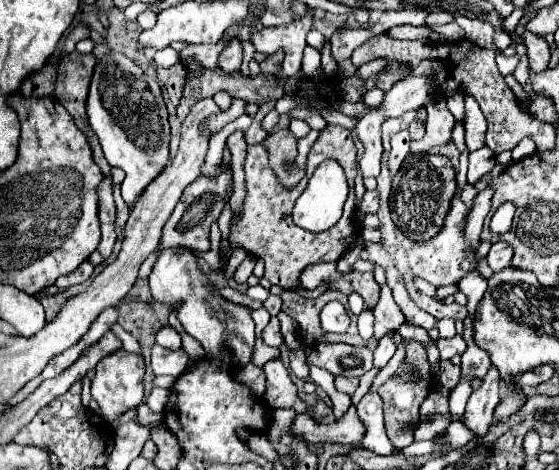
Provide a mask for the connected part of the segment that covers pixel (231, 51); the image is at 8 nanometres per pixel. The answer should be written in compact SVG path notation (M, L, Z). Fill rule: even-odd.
M238 37L230 39L228 45L224 47L222 55L220 55L220 69L224 69L226 73L232 73L232 71L238 71L240 65L242 65L242 59L244 59L244 49L242 49L242 41Z

